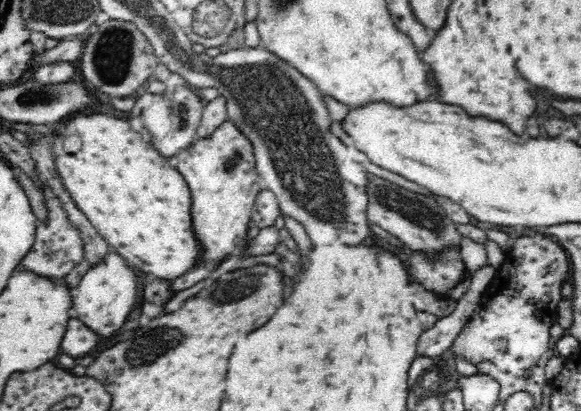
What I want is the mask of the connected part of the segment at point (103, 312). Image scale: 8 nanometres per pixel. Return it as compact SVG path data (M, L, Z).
M110 251L101 258L101 262L90 266L81 282L71 289L71 293L72 307L77 310L75 317L96 332L100 338L107 338L123 326L135 304L137 276L133 272L133 267L123 263L123 257Z

